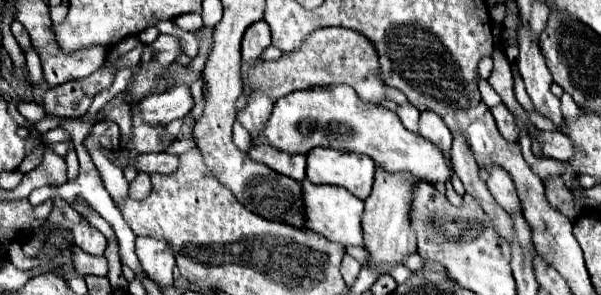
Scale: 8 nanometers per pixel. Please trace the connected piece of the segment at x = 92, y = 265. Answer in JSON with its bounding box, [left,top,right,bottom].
[67,245,109,275]

